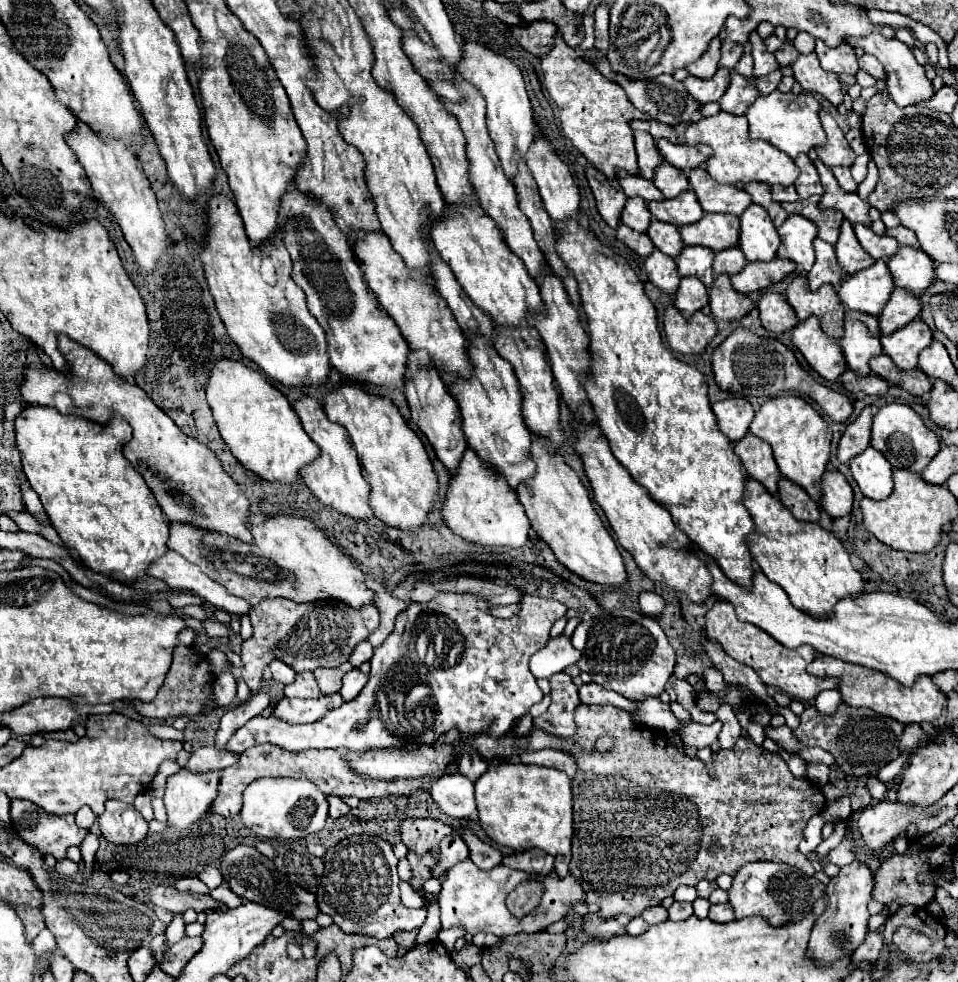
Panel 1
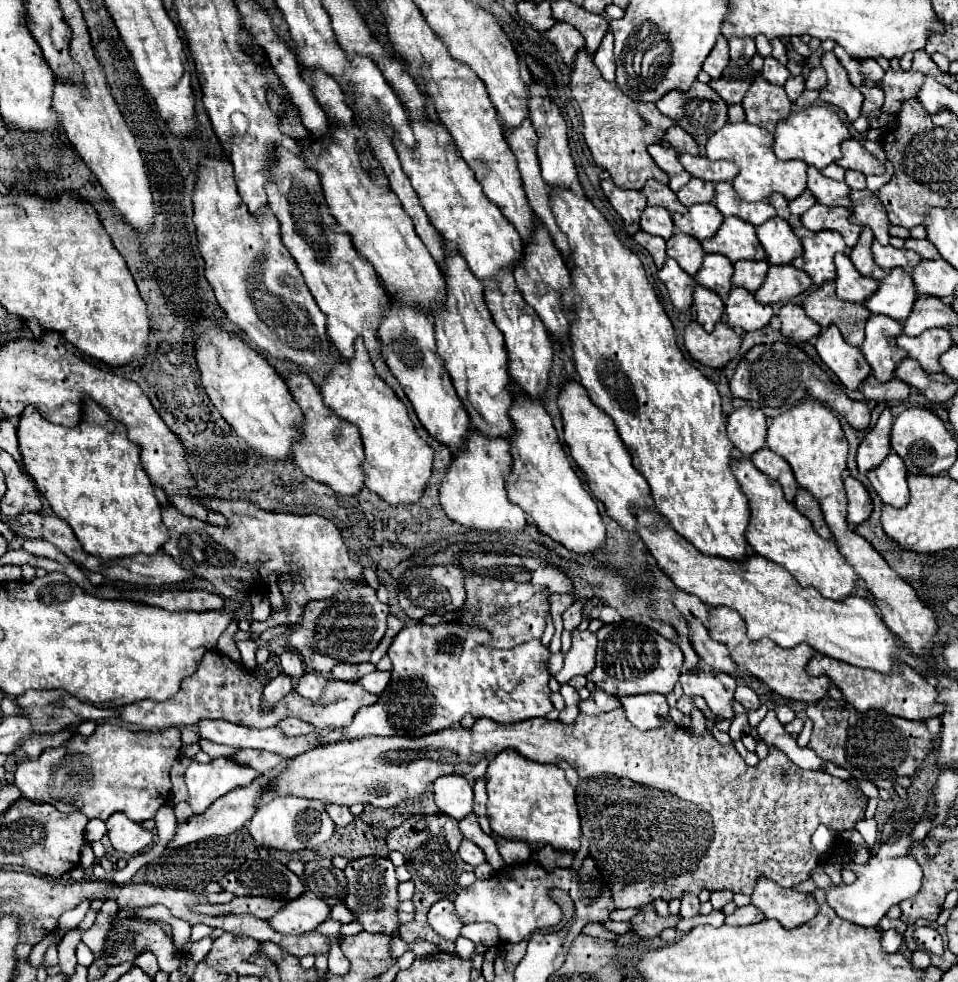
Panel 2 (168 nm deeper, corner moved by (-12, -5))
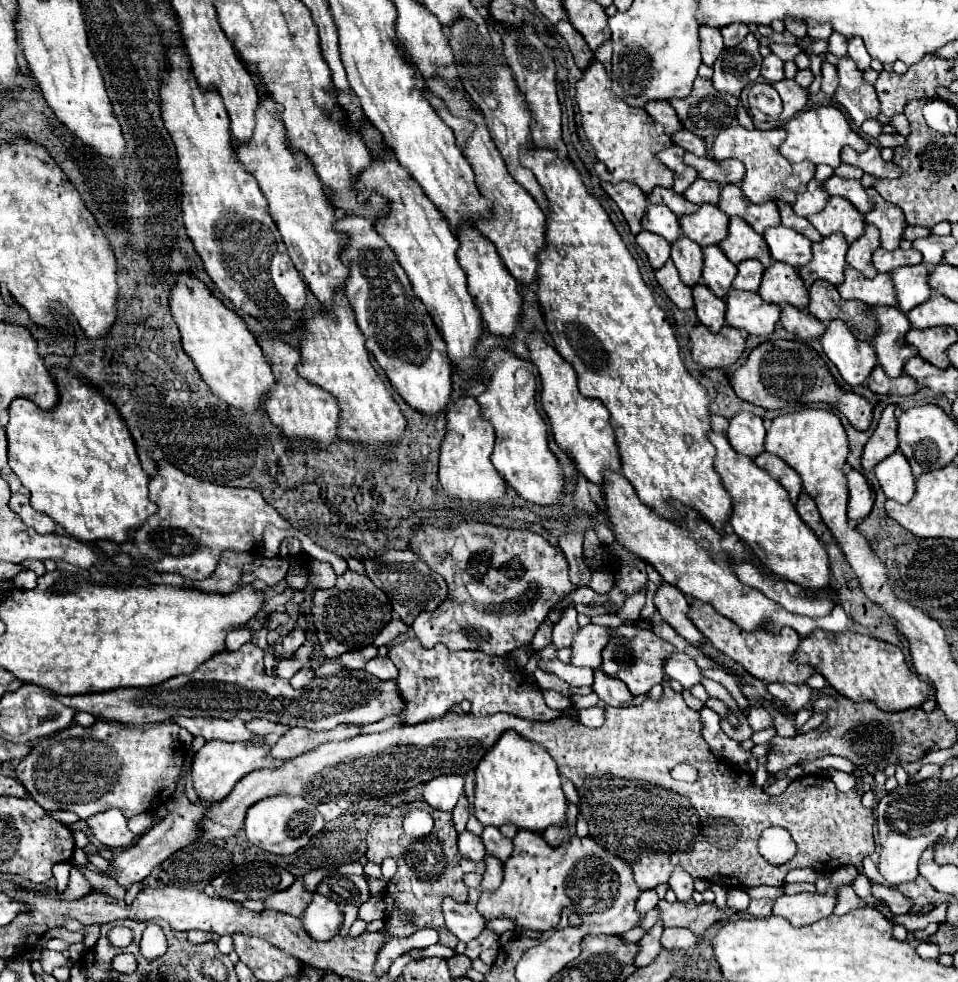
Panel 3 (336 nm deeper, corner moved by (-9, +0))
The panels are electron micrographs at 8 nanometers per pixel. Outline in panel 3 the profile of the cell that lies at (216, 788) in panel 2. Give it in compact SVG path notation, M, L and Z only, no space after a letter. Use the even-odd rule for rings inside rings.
M254 736L248 742L236 742L236 744L228 744L228 742L206 742L194 756L194 764L192 764L192 782L194 782L194 790L198 794L198 798L206 804L214 804L224 800L236 786L238 780L242 780L246 774L260 770L260 768L272 768L276 766L274 758L268 756L268 746L260 744L260 736Z

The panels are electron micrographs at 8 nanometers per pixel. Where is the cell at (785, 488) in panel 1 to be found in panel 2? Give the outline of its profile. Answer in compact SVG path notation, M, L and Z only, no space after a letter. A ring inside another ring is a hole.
M799 489L797 497L795 497L795 507L799 509L799 513L803 513L803 515L813 523L815 531L817 531L821 537L831 539L831 531L829 531L829 527L827 527L827 523L825 523L825 519L823 519L821 507L819 507L817 499L815 499L809 491Z

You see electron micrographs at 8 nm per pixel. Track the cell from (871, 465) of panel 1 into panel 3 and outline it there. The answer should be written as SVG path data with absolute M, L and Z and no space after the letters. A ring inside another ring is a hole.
M894 452L874 466L874 474L886 494L900 504L908 504L914 496L914 476L902 452Z

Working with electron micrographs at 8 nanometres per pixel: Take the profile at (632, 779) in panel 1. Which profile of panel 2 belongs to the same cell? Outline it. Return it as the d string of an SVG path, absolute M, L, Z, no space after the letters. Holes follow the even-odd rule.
M621 707L603 715L579 715L575 725L549 721L545 717L499 725L481 717L469 729L455 725L421 737L361 737L315 747L313 751L289 759L271 779L261 801L277 795L295 795L347 807L353 803L393 807L425 793L441 775L459 775L467 781L481 779L491 759L507 747L537 763L567 761L579 773L575 795L581 829L591 841L589 855L603 871L617 909L645 907L659 897L671 901L685 891L699 895L703 887L709 891L729 889L733 893L751 895L761 877L781 887L793 887L807 881L821 859L811 843L817 825L825 823L839 845L839 833L855 829L855 823L865 819L867 809L867 797L847 781L821 771L799 769L775 747L769 747L769 757L759 761L757 767L749 767L733 745L721 745L709 731L695 735L691 727L679 727L671 717L663 719L657 729L639 731L627 721Z

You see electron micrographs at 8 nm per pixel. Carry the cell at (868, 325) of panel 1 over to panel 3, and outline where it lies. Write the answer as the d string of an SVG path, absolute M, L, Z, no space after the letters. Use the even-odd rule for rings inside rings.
M876 306L872 312L878 318L878 332L870 342L882 370L890 378L896 378L902 374L904 362L916 354L916 348L904 340L904 334L912 326L906 314L902 314L896 306Z

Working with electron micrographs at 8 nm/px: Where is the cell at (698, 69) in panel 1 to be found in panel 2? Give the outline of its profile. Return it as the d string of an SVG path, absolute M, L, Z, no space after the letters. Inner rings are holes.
M719 35L713 51L709 53L709 57L705 59L703 71L711 75L711 79L719 79L719 75L723 73L723 69L729 63L729 47L727 47L727 39Z

